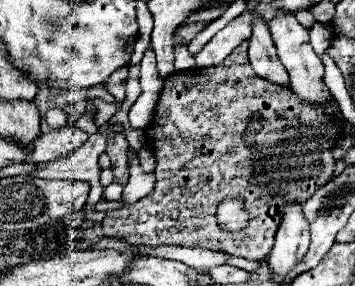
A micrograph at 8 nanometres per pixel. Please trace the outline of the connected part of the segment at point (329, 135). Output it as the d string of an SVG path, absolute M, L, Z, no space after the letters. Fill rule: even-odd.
M234 48L220 66L206 71L174 72L163 80L154 118L146 128L146 142L156 154L156 188L136 204L110 210L102 220L104 236L120 238L128 244L198 246L254 262L262 262L270 254L286 202L306 202L324 182L330 180L336 166L332 150L338 138L338 122L324 110L302 104L290 88L270 84L256 76L246 62L248 48ZM226 194L242 194L248 202L252 220L240 232L224 232L216 222L216 206Z

